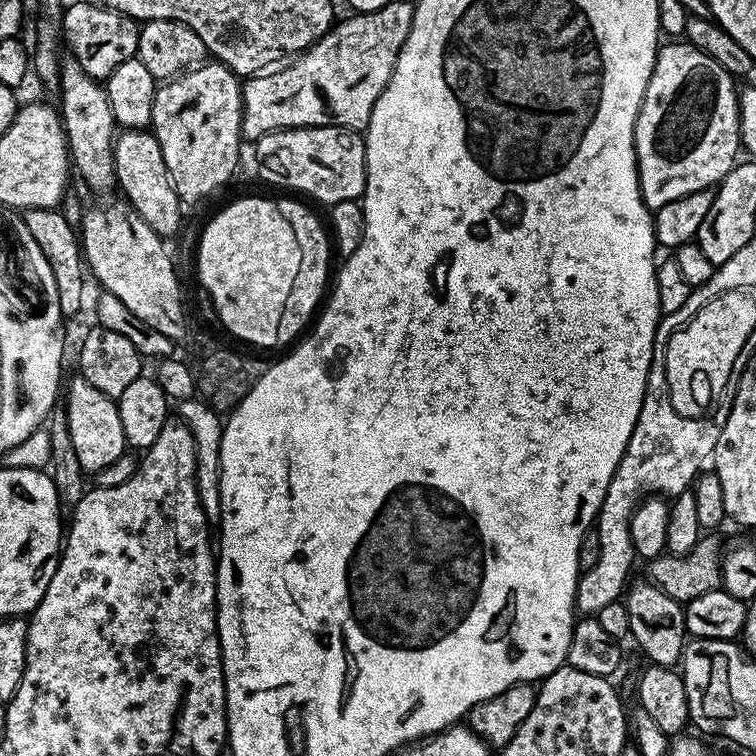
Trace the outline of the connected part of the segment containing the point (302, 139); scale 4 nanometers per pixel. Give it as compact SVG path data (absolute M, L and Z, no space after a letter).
M283 128L255 141L256 164L268 184L293 188L301 197L313 196L325 206L360 200L366 182L364 136L339 128Z

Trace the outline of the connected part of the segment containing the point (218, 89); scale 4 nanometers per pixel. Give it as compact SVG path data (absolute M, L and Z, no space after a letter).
M205 62L157 87L152 111L154 135L162 146L174 190L185 205L206 199L235 174L243 110L241 81L219 62Z

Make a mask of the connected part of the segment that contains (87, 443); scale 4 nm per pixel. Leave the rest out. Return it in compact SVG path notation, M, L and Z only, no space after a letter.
M73 376L69 384L67 381L62 404L68 413L74 454L78 454L78 462L83 466L85 473L95 474L98 470L110 466L110 462L125 455L126 445L122 434L120 406L113 397L102 394L102 390L94 390L94 386L90 386L90 382L86 382L83 376Z

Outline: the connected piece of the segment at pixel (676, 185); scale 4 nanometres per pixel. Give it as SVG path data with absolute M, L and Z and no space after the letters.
M681 42L681 44L661 43L656 53L656 61L652 67L652 73L648 79L646 94L640 103L640 113L636 116L634 146L636 147L636 165L640 175L640 193L644 199L644 205L650 210L666 206L666 202L674 202L686 194L694 194L703 188L712 188L719 185L724 175L737 163L736 151L739 153L742 148L740 143L740 98L737 81L729 72L722 70L722 66L718 66L718 62L714 62L714 58L710 58L710 54L698 50L693 44L687 42Z

